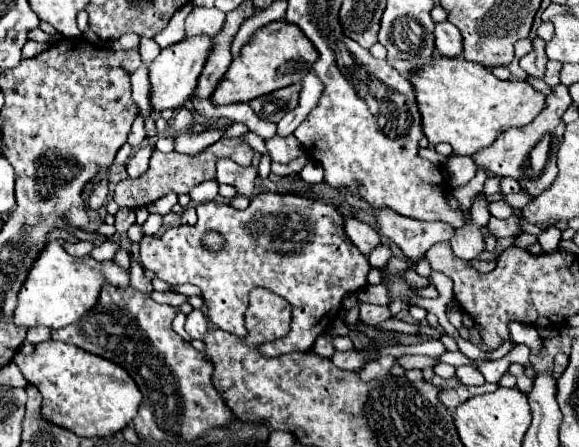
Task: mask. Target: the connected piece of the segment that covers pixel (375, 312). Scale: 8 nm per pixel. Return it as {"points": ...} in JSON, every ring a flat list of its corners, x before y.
{"points":[[368,303,360,305,360,321,364,325,376,327,376,325,388,321,388,319,390,319,390,309,388,307,378,307,378,305,368,305]]}

